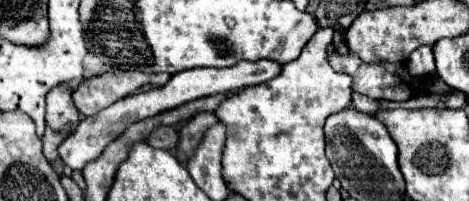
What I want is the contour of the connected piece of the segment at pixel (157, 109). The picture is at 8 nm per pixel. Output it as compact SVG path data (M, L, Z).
M239 61L233 67L227 69L207 69L207 67L195 67L195 69L187 69L187 71L179 71L175 73L167 85L163 87L155 87L143 93L135 93L131 97L119 99L117 103L113 103L111 107L99 111L95 117L87 117L79 123L79 129L65 137L65 141L59 145L59 157L63 159L65 165L69 165L71 169L83 169L89 161L97 159L103 149L115 141L131 123L143 121L147 117L159 115L163 111L175 109L177 105L189 103L193 99L201 99L201 97L209 97L215 93L227 93L227 91L239 91L245 87L253 87L259 83L265 83L273 77L277 77L281 73L281 65L275 61L255 61L255 63L247 63L247 61Z

